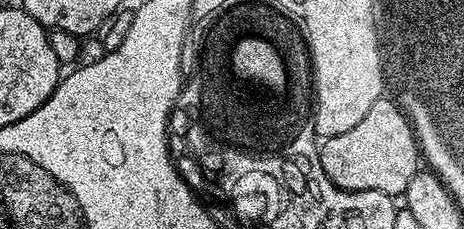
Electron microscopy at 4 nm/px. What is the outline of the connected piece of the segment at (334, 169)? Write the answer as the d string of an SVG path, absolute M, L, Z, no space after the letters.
M376 101L370 111L350 131L323 138L319 172L332 180L335 188L345 191L382 191L403 195L406 183L418 171L422 156L407 115L395 101Z

